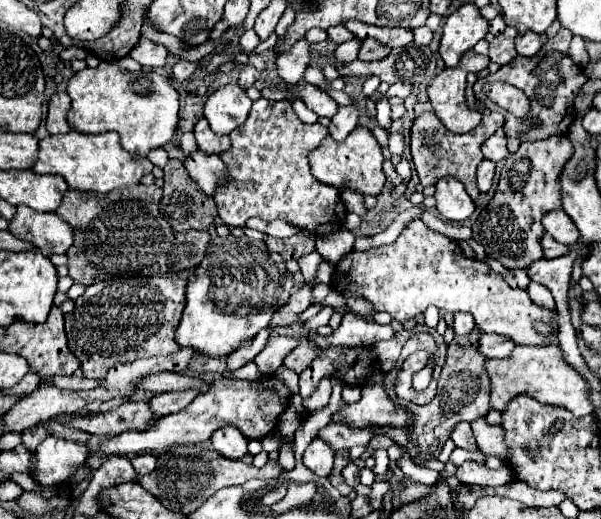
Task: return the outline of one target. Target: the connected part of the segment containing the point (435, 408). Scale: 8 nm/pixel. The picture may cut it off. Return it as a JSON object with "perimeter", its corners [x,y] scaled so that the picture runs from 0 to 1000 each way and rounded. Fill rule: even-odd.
{"perimeter":[[[792,644],[782,647],[755,647],[745,663],[742,697],[729,732],[729,759],[709,782],[686,782],[676,778],[676,790],[689,798],[679,836],[679,875],[689,894],[705,894],[709,886],[729,882],[739,852],[749,844],[755,821],[762,813],[785,813],[812,798],[812,771],[815,771],[815,728],[805,713],[805,690],[789,674],[789,659],[795,655]]]}

